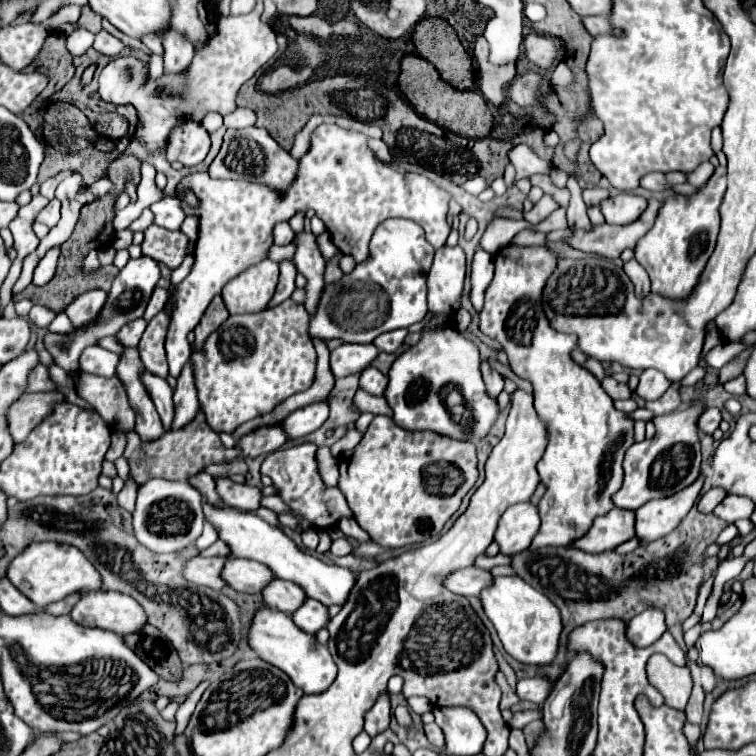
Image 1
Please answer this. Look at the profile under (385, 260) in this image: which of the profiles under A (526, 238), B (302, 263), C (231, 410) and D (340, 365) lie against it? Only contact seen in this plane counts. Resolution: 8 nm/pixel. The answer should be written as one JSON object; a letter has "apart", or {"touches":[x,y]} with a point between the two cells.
{"A":"apart","B":{"touches":[318,301]},"C":{"touches":[307,329]},"D":{"touches":[357,343]}}

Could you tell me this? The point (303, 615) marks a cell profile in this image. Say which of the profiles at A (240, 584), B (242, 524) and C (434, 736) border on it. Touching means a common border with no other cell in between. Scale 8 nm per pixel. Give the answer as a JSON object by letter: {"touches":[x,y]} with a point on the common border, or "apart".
{"A":"apart","B":{"touches":[317,601]},"C":"apart"}

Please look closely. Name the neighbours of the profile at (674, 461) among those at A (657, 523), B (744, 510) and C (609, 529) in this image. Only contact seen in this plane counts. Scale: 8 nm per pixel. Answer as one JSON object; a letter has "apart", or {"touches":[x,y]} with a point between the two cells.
{"A":{"touches":[669,495]},"B":"apart","C":{"touches":[624,509]}}

